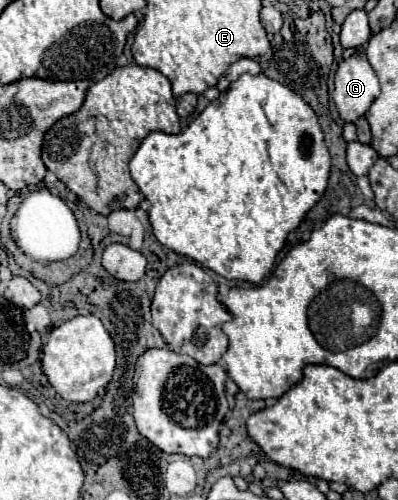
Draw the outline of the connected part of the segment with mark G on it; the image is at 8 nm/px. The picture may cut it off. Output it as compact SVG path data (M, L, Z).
M357 51L339 63L339 69L335 73L333 101L337 105L339 117L345 123L355 123L359 117L363 117L379 93L379 79L373 73L363 51Z

